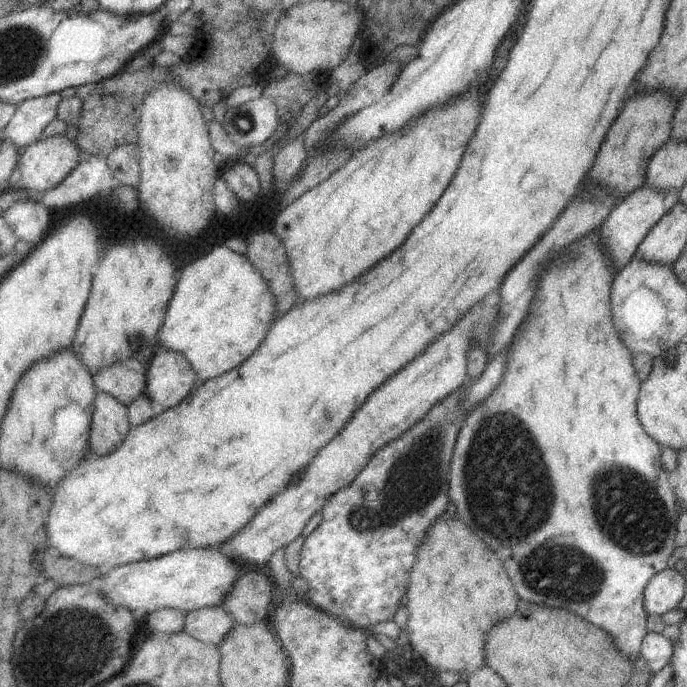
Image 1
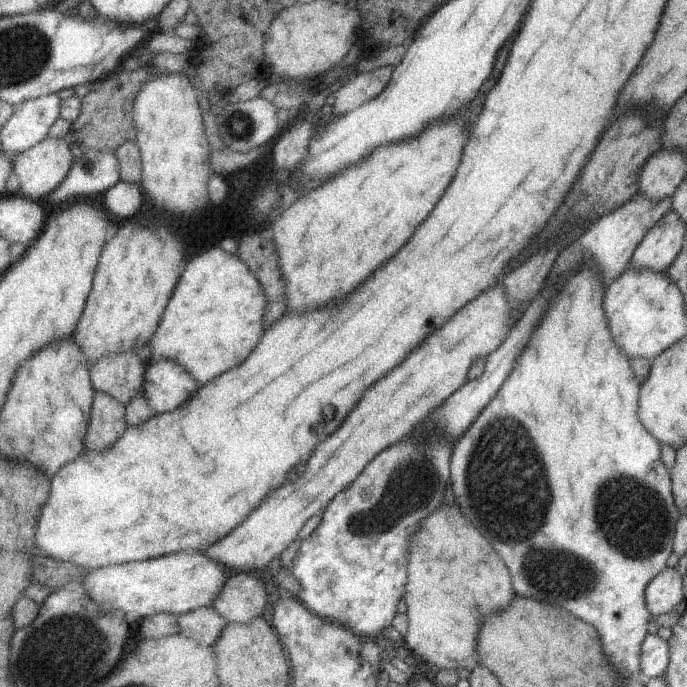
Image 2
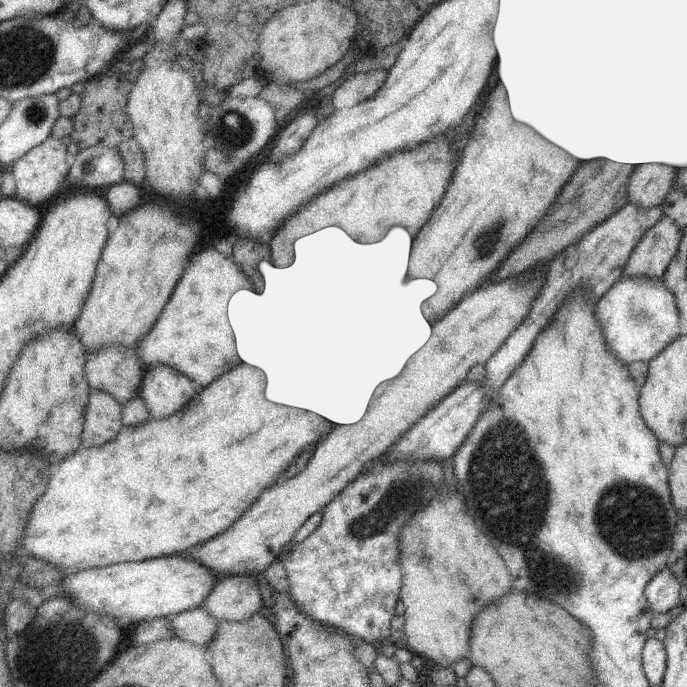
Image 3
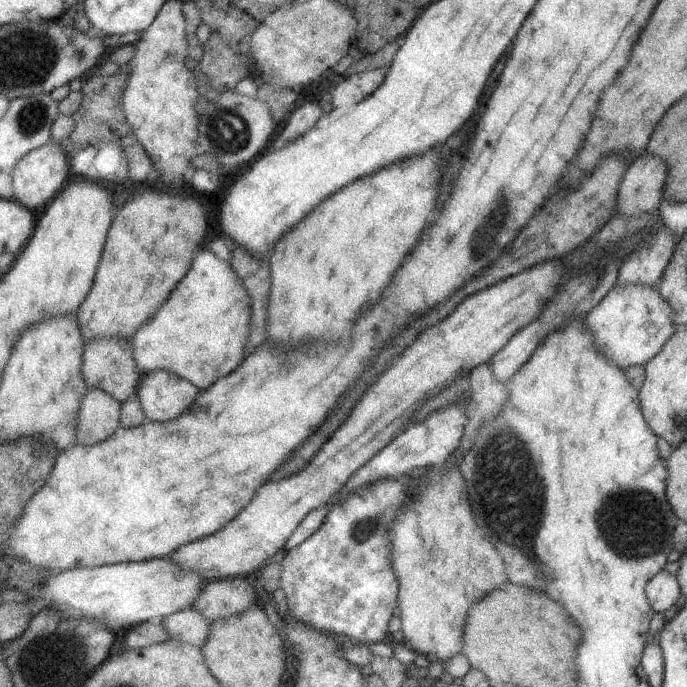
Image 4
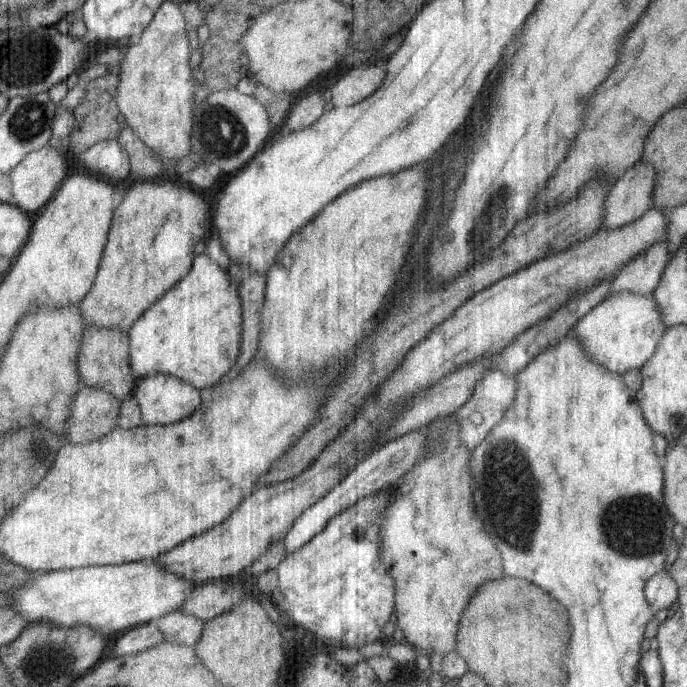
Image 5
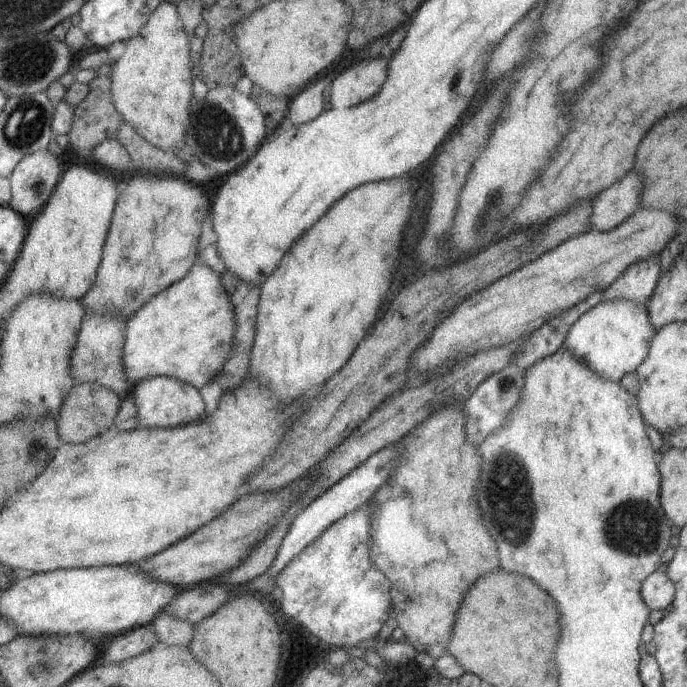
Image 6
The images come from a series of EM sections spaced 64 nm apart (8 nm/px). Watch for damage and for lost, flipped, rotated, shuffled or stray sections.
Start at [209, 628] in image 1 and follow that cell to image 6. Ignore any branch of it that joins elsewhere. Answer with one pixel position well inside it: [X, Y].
[171, 632]

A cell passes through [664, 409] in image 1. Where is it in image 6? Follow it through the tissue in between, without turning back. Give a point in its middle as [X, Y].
[677, 387]

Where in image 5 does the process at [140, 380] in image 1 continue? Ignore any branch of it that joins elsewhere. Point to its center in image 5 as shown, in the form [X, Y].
[105, 358]

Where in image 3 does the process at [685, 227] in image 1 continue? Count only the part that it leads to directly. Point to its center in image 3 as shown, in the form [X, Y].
[651, 258]

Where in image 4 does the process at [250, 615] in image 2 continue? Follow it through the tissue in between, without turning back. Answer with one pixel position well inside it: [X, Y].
[221, 599]

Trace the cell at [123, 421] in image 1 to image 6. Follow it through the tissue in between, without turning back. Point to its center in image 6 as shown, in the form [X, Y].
[90, 409]

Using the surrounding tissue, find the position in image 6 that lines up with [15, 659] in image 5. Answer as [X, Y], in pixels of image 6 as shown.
[15, 659]

